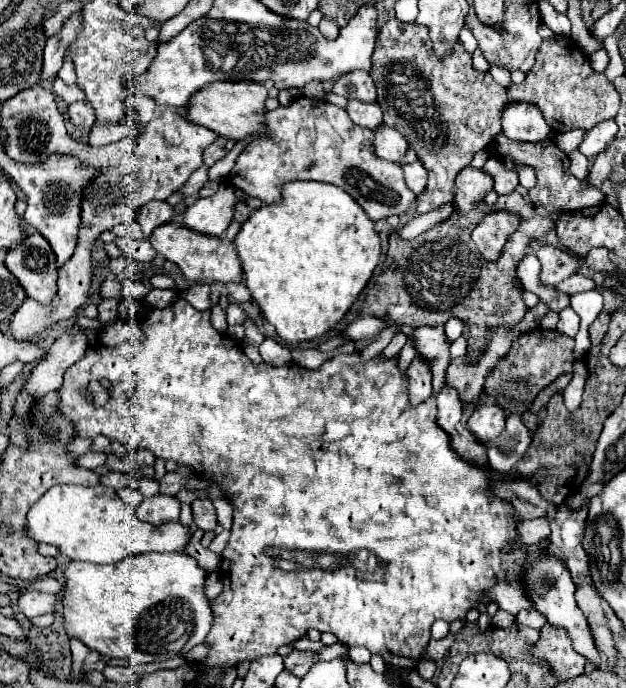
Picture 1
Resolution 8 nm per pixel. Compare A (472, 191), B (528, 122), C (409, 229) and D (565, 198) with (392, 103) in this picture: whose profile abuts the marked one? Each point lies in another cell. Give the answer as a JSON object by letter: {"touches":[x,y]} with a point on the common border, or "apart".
{"A":{"touches":[453,182]},"B":{"touches":[500,117]},"C":{"touches":[435,208]},"D":{"touches":[493,138]}}

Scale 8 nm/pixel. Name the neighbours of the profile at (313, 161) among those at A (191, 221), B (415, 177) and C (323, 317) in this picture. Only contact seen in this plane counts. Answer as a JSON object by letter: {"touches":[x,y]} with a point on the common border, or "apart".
{"A":{"touches":[230,184]},"B":{"touches":[406,183]},"C":{"touches":[326,182]}}

